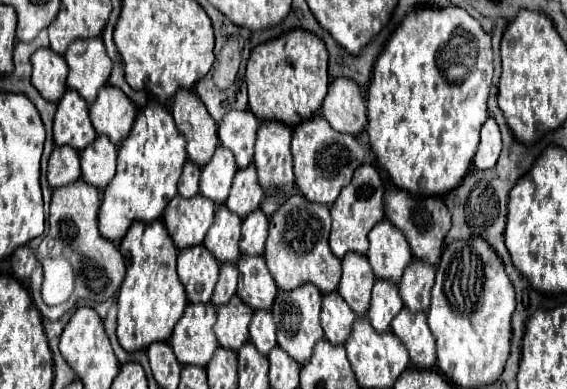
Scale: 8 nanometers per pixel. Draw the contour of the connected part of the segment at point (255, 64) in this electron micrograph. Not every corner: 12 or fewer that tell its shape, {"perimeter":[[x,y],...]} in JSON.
{"perimeter":[[295,29],[253,49],[249,109],[289,127],[329,89],[325,43]]}

